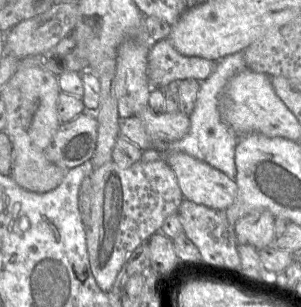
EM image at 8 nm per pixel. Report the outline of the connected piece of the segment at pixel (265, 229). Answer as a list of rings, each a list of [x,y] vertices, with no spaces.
[[[266,210],[248,214],[234,225],[234,235],[238,244],[249,244],[260,250],[273,244],[274,215]]]

